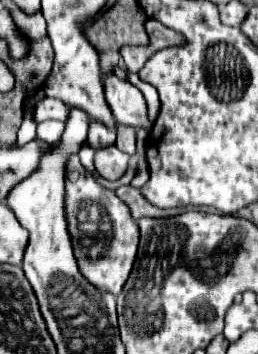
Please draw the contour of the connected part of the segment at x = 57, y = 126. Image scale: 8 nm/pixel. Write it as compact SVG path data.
M44 121L44 123L38 123L36 137L40 141L46 141L46 143L56 143L60 139L62 127L64 127L62 121Z

